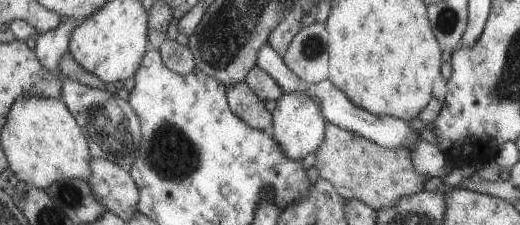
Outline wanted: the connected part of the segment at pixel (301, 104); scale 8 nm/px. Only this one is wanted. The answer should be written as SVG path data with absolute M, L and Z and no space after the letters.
M289 93L277 101L277 106L272 111L273 138L277 140L282 151L286 152L290 159L303 160L306 155L315 151L325 141L325 130L328 129L328 120L322 115L321 103L312 99L306 93Z

